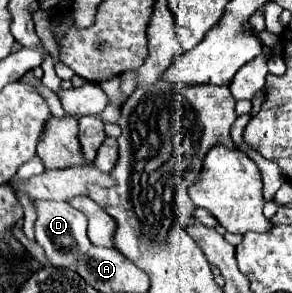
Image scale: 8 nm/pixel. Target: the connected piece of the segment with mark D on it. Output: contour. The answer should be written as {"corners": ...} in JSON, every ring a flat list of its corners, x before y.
{"corners":[[36,201,36,241,38,245,44,249,46,259,54,265,54,267,64,267,64,269,76,269,76,261,92,247,88,235,86,235,86,227,88,227,88,219,74,209,70,203,62,203,62,201]]}

